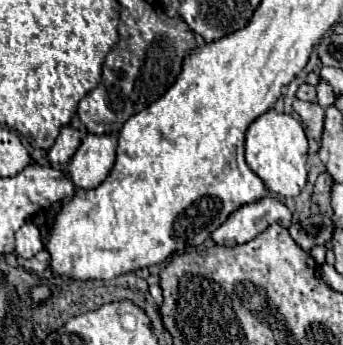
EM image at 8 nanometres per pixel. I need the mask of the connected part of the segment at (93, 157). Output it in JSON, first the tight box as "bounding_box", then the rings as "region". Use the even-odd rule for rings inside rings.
{"bounding_box":[68,134,116,188],"region":[[[86,134],[76,150],[68,174],[78,188],[96,188],[112,170],[116,158],[116,134]]]}

